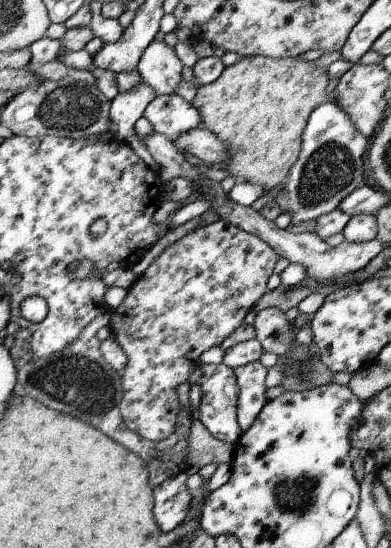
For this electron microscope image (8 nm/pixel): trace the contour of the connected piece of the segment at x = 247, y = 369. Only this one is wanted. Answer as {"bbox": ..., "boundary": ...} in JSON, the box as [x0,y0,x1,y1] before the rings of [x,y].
{"bbox":[232,360,268,432],"boundary":[[[260,360],[232,370],[239,385],[237,401],[237,420],[245,432],[256,421],[258,414],[266,405],[266,378],[268,369]]]}

